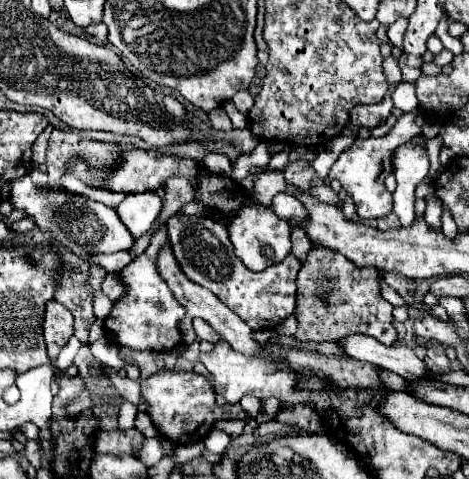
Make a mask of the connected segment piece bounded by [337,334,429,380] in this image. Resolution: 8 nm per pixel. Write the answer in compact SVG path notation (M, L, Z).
M363 334L345 336L345 338L337 340L337 344L347 356L361 360L361 362L375 364L379 368L393 370L395 374L399 374L405 380L429 378L427 364L423 360L419 360L417 354L403 344L385 346L385 344L377 342L375 338L369 338Z

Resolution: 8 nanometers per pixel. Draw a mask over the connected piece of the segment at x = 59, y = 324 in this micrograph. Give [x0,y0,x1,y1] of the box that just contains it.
[43,300,73,360]

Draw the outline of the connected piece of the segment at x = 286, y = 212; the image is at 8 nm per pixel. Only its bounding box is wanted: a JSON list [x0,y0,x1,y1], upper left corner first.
[270,192,308,223]

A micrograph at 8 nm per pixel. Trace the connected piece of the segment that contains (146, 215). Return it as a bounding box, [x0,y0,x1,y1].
[117,192,163,238]

